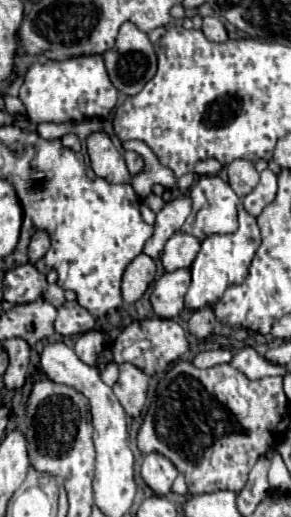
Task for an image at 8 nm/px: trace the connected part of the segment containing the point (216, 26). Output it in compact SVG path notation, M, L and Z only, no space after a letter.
M217 16L203 18L203 34L211 42L227 42L227 30Z

